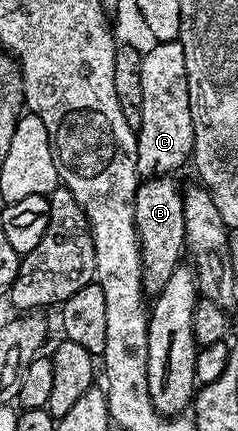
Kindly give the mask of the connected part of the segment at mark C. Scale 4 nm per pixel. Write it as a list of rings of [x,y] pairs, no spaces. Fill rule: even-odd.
[[[160,41],[143,52],[140,63],[140,88],[144,91],[142,126],[136,130],[136,167],[139,178],[173,174],[191,160],[194,152],[194,120],[190,114],[188,67],[184,67],[184,47],[177,41]]]

